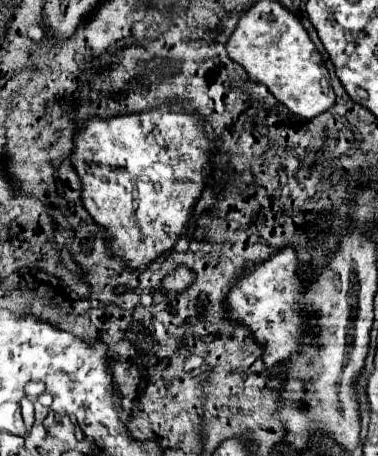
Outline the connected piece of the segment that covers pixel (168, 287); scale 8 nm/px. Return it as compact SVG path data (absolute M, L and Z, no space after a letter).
M176 266L170 274L162 278L162 288L166 292L184 292L184 288L190 288L196 278L196 272L188 266Z

